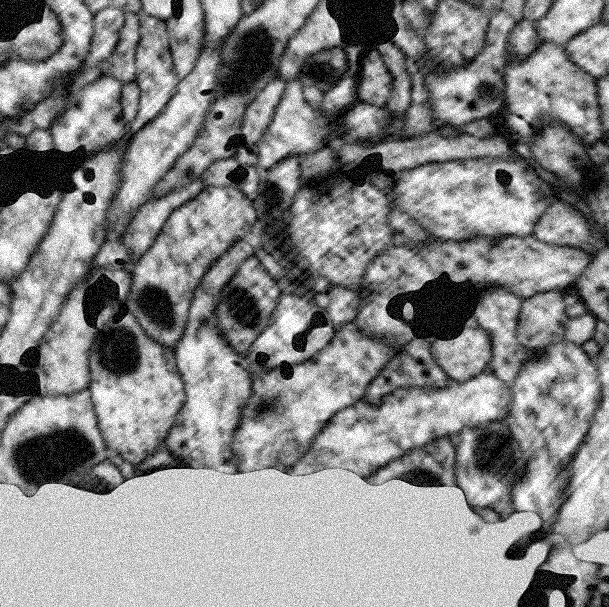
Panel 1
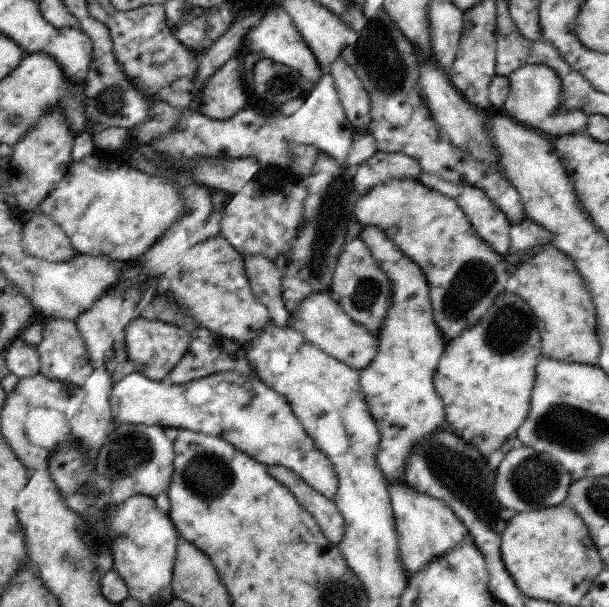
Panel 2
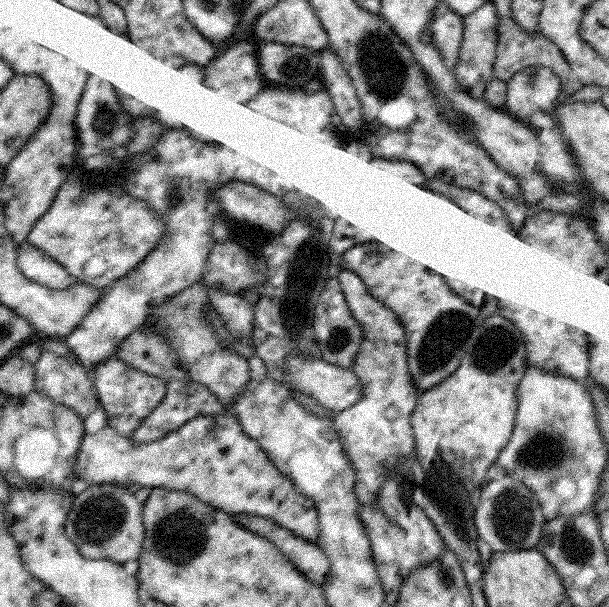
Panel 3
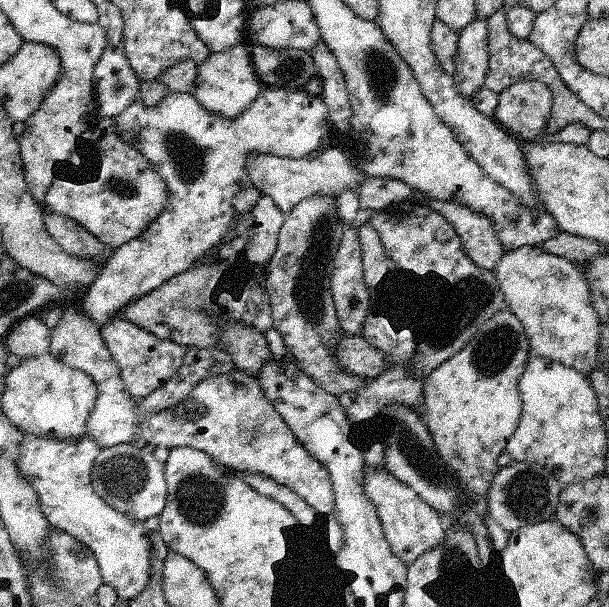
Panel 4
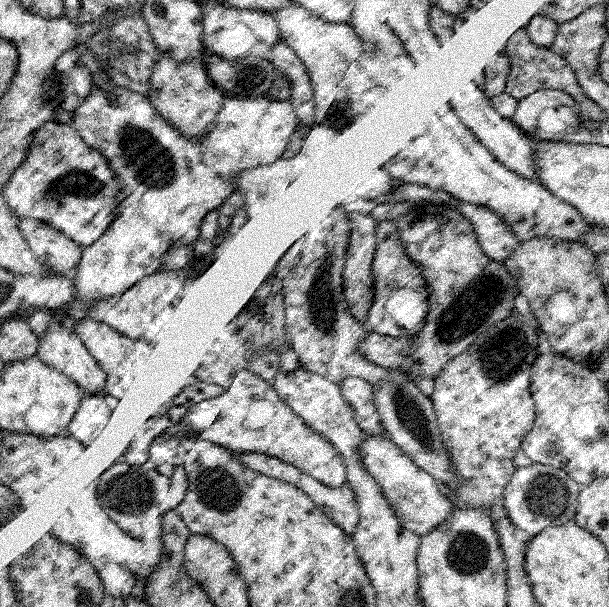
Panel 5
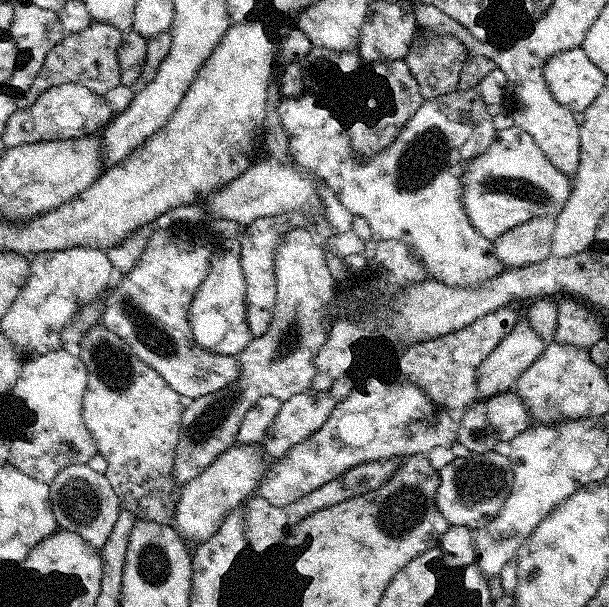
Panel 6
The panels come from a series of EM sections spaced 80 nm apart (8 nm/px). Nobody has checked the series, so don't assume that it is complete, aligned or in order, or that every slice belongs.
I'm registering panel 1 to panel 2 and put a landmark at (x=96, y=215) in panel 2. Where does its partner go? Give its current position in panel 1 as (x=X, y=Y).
(x=502, y=203)

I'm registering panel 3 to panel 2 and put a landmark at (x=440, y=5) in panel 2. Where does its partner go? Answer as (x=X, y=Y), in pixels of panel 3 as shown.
(x=438, y=9)

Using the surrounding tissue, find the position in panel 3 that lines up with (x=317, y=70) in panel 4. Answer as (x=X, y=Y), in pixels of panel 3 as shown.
(x=322, y=65)

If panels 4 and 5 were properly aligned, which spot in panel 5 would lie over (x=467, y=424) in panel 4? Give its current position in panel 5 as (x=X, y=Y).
(x=478, y=418)

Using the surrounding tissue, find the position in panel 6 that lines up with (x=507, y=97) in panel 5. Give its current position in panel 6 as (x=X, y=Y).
(x=117, y=90)

